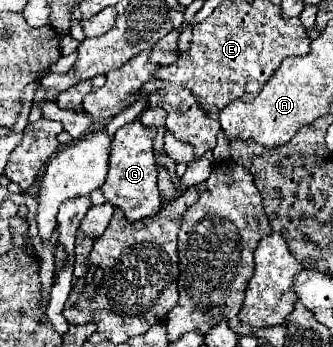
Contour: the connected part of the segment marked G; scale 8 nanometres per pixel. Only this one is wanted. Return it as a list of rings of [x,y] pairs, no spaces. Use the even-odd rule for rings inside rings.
[[[139,120],[121,126],[113,138],[113,150],[109,158],[109,174],[105,184],[101,186],[107,202],[115,204],[123,210],[127,220],[137,222],[147,216],[155,216],[161,206],[161,198],[157,192],[157,164],[153,156],[153,138],[157,130],[143,126]]]

